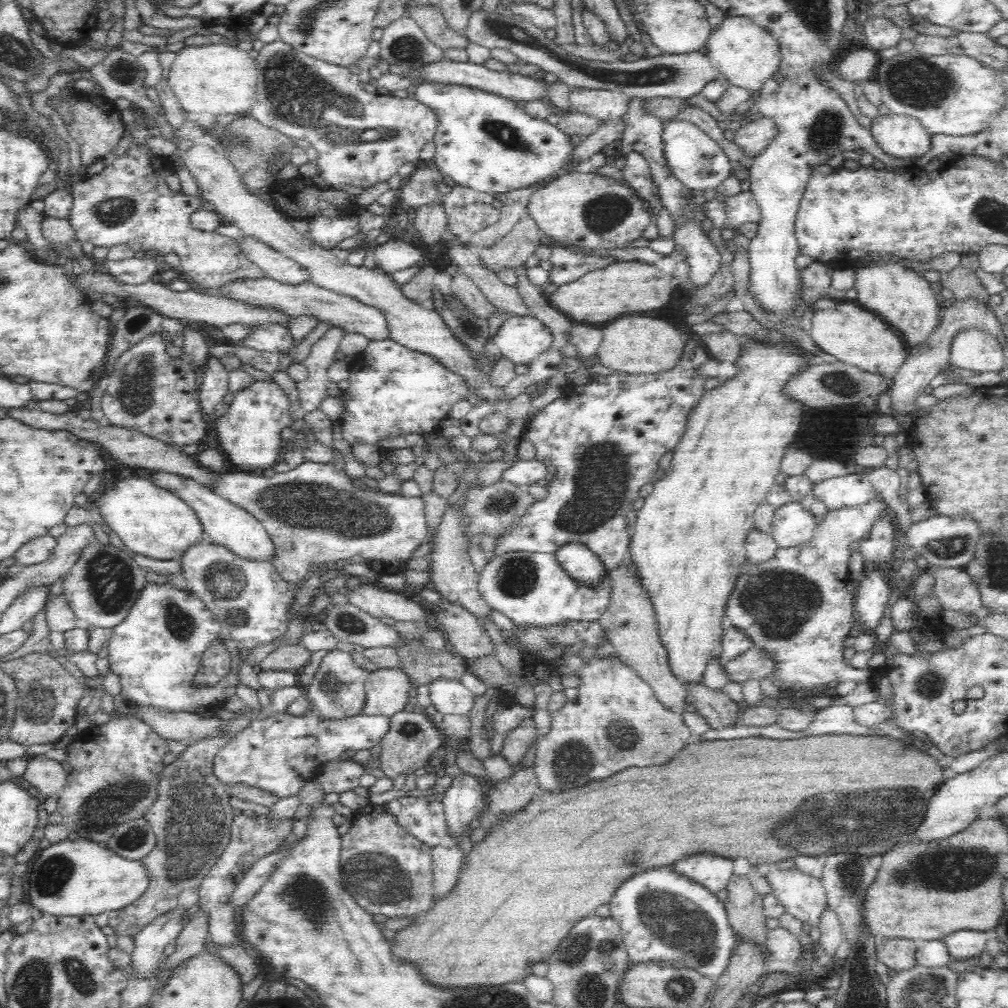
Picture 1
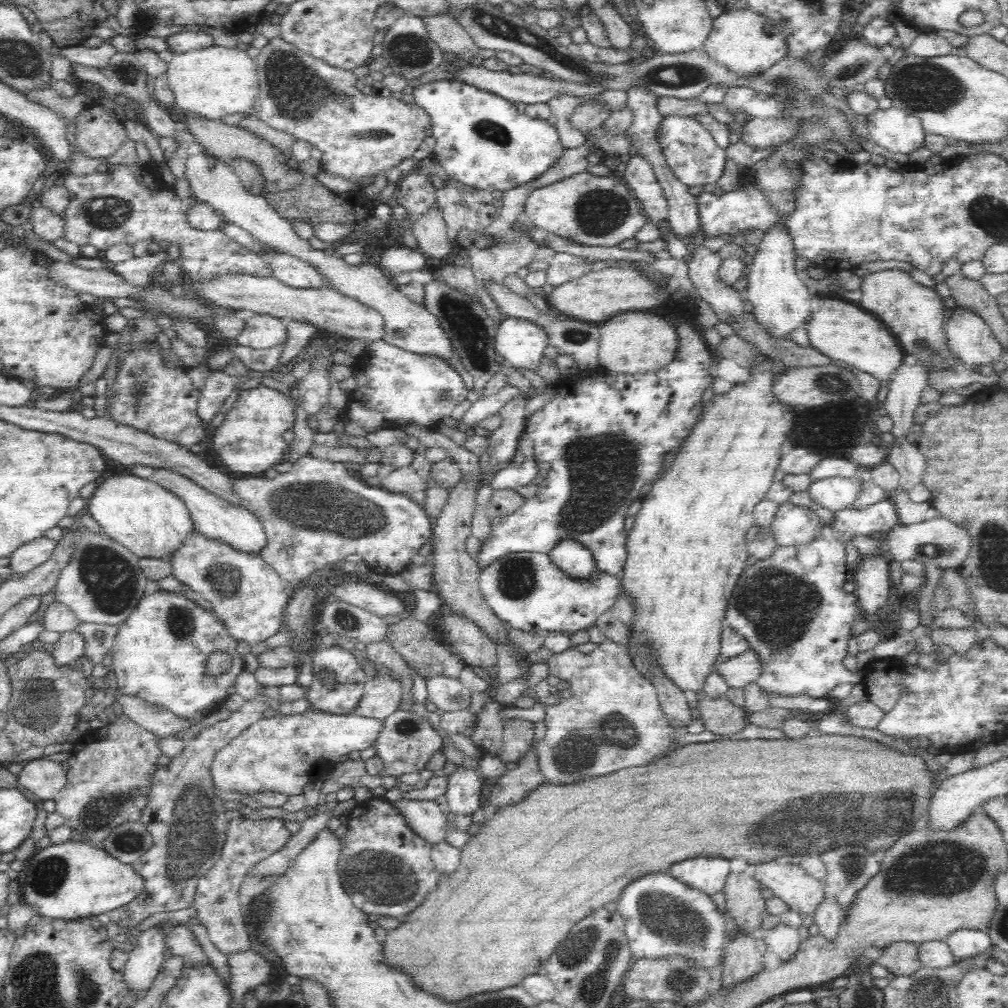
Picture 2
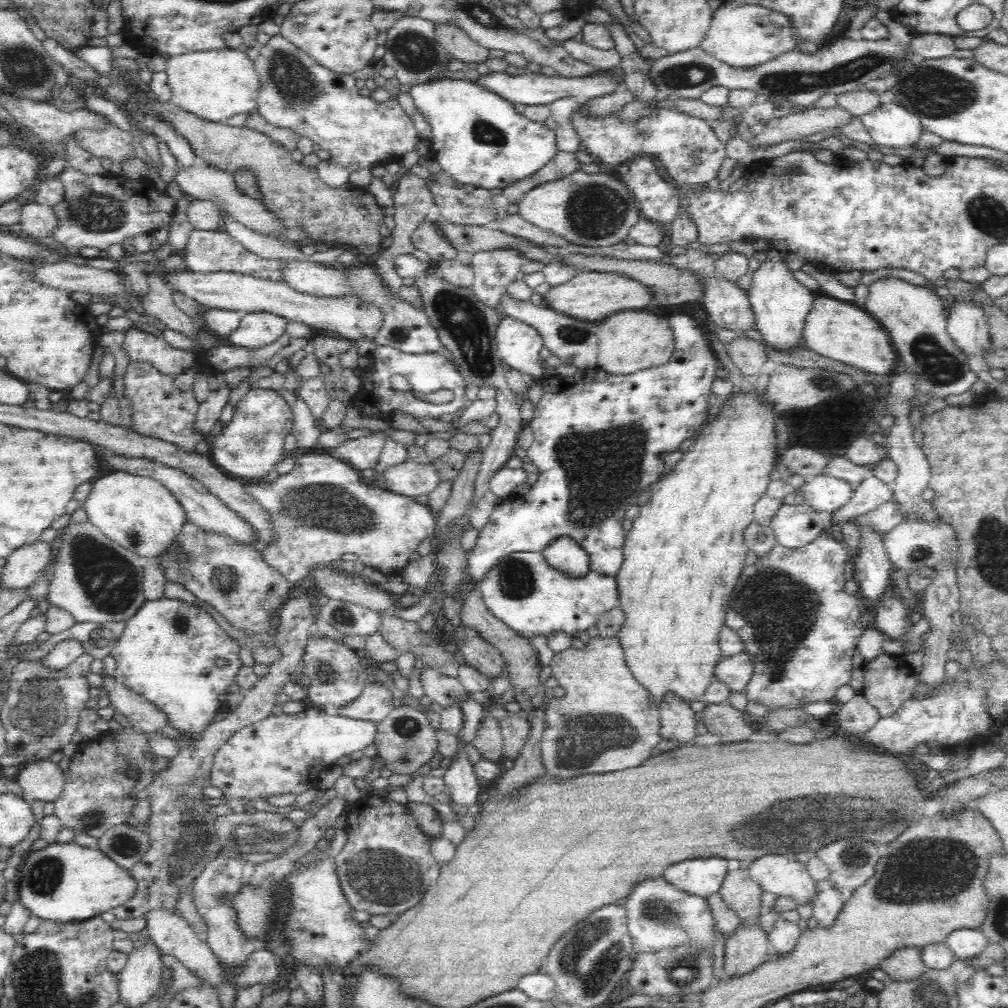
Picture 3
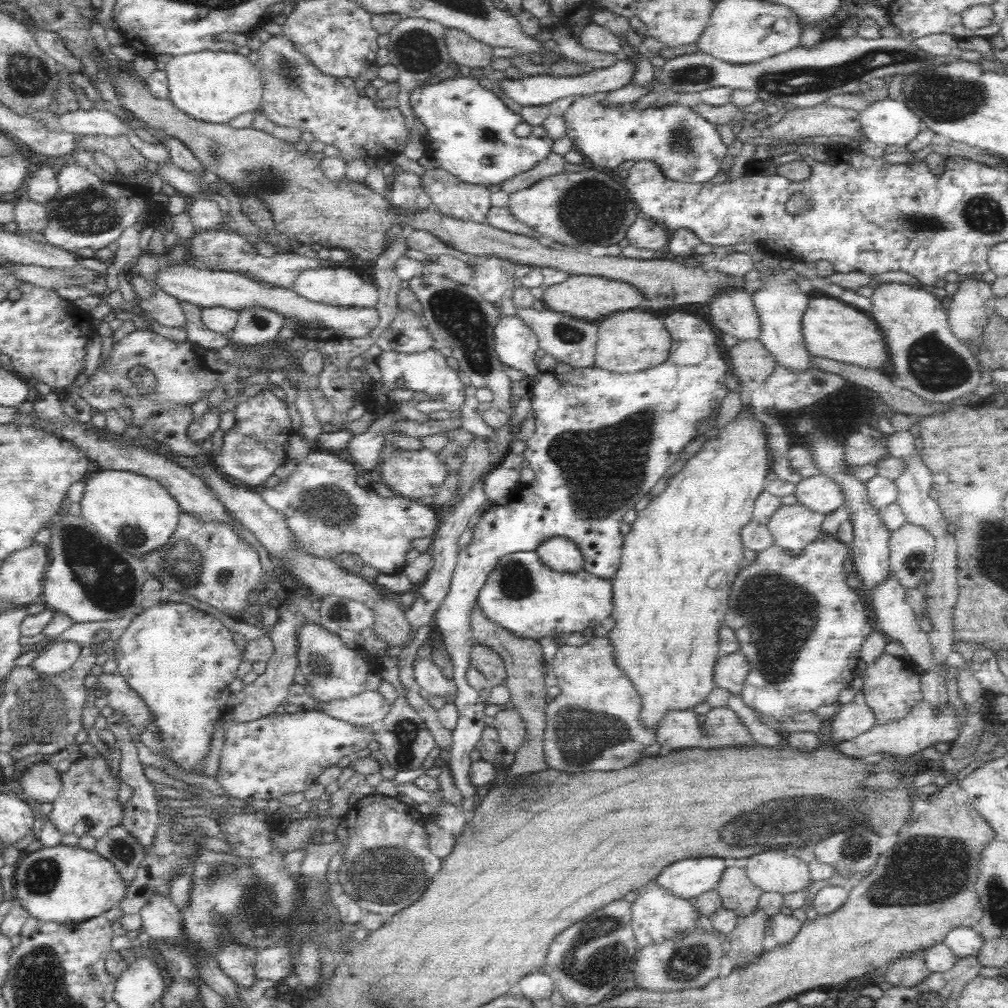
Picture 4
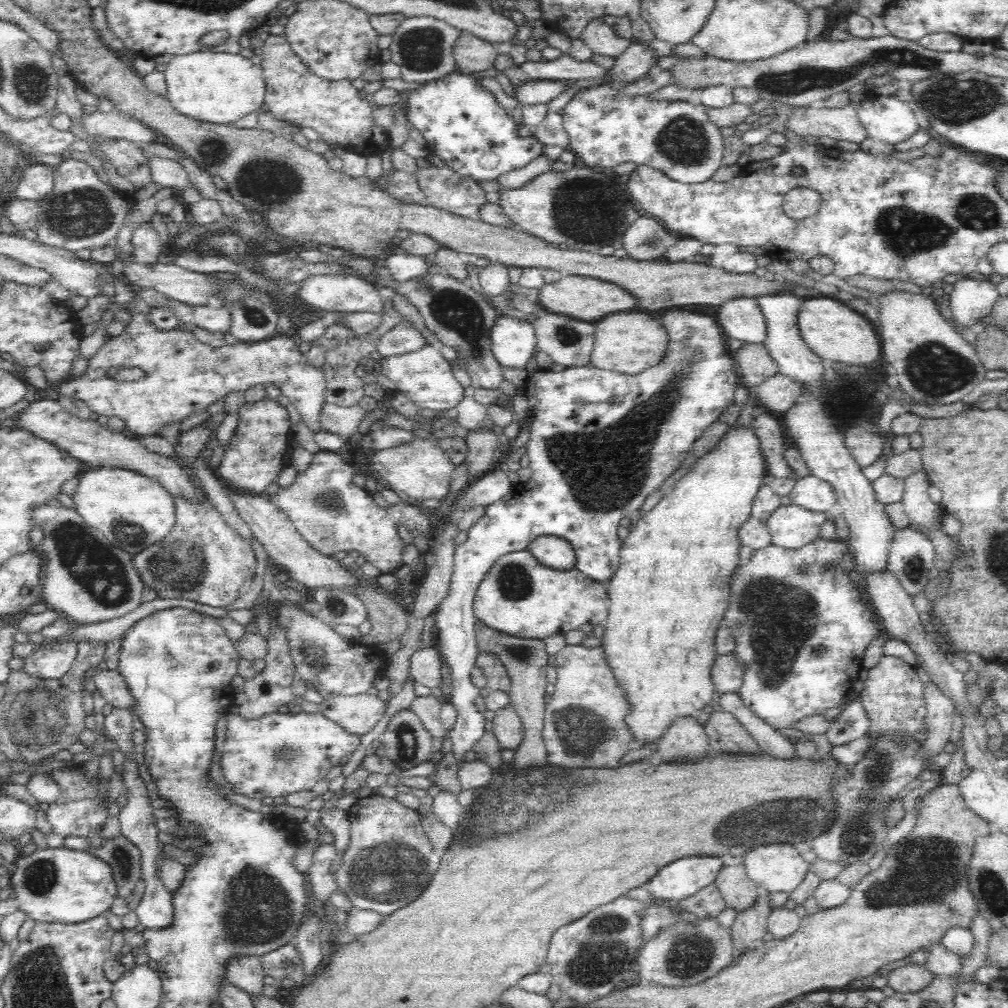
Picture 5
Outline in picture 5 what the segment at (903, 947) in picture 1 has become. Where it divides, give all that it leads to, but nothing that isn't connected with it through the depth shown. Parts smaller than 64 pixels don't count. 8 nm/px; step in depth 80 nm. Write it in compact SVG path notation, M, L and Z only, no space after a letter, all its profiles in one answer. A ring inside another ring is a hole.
M909 963L890 972L887 975L887 985L895 992L918 992L926 988L934 976L925 965Z

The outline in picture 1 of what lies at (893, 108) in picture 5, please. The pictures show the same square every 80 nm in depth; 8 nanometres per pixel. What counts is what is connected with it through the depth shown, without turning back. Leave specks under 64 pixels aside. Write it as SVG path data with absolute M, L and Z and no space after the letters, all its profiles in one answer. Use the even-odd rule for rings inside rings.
M890 112L887 116L875 118L871 133L886 154L907 161L924 156L932 146L931 134L921 122L906 115Z

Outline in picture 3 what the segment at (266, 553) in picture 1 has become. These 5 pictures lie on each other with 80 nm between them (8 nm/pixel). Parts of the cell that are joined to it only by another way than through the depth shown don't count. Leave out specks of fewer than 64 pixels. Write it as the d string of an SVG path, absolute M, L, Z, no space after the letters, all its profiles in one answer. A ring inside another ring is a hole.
M96 447L96 449L98 456L104 458L106 464L112 466L117 471L144 478L152 478L156 482L160 482L180 501L180 504L186 511L187 520L190 523L194 523L194 526L198 527L198 529L202 529L206 533L226 535L230 540L252 548L254 548L255 542L260 541L263 543L258 532L255 531L255 528L247 520L244 520L237 512L230 510L229 506L226 506L226 504L214 496L208 489L205 489L198 480L191 478L190 475L176 469L176 467L164 466L162 463L150 461L150 459L116 456L108 453L102 447Z

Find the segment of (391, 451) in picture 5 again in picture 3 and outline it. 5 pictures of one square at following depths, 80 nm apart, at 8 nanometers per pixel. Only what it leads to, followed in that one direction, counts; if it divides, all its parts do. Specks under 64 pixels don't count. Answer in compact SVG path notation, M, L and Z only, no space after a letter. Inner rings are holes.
M410 457L406 462L387 468L383 474L384 488L387 491L412 499L420 494L430 494L440 482L432 461L422 465Z

